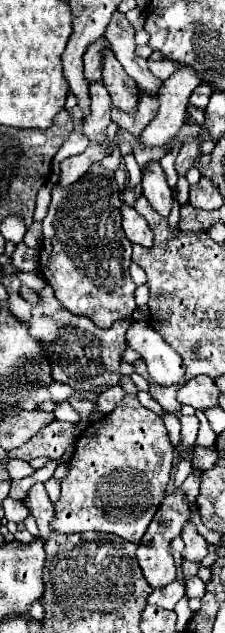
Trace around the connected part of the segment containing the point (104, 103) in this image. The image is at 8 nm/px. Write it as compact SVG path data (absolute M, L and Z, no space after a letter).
M102 80L90 84L90 100L92 100L90 116L84 120L84 130L82 132L90 140L108 142L108 138L106 138L104 132L106 132L106 128L110 124L112 104L110 104L110 96L108 96L108 90L104 88L104 82Z

